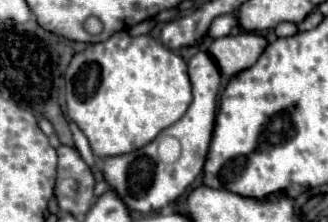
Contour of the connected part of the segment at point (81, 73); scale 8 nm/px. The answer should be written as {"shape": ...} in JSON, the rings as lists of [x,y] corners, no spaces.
{"shape":[[[127,31],[113,33],[107,41],[95,43],[85,51],[77,53],[65,73],[65,99],[67,115],[79,125],[89,139],[89,145],[97,157],[125,155],[151,143],[165,127],[183,117],[191,103],[191,81],[187,79],[187,63],[159,45],[149,35],[131,37]]]}

